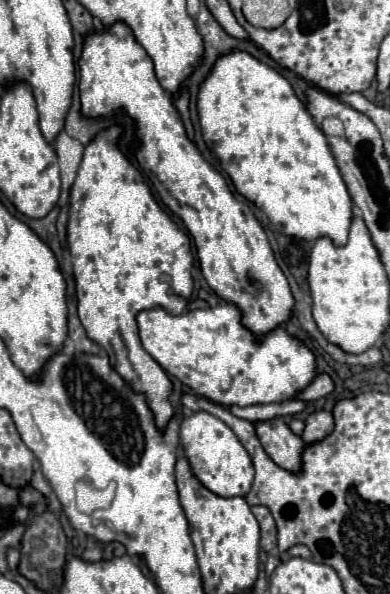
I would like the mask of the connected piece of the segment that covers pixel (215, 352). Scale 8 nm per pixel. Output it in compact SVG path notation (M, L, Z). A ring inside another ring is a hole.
M220 303L210 309L196 309L182 315L170 315L164 309L150 309L142 311L136 321L140 327L144 349L160 363L160 367L168 375L178 377L184 385L190 385L196 395L204 395L214 403L222 403L228 407L282 403L288 399L296 399L298 393L302 393L316 377L316 355L304 345L304 341L290 335L280 325L268 331L258 343L258 337L242 325L242 311L234 303Z

